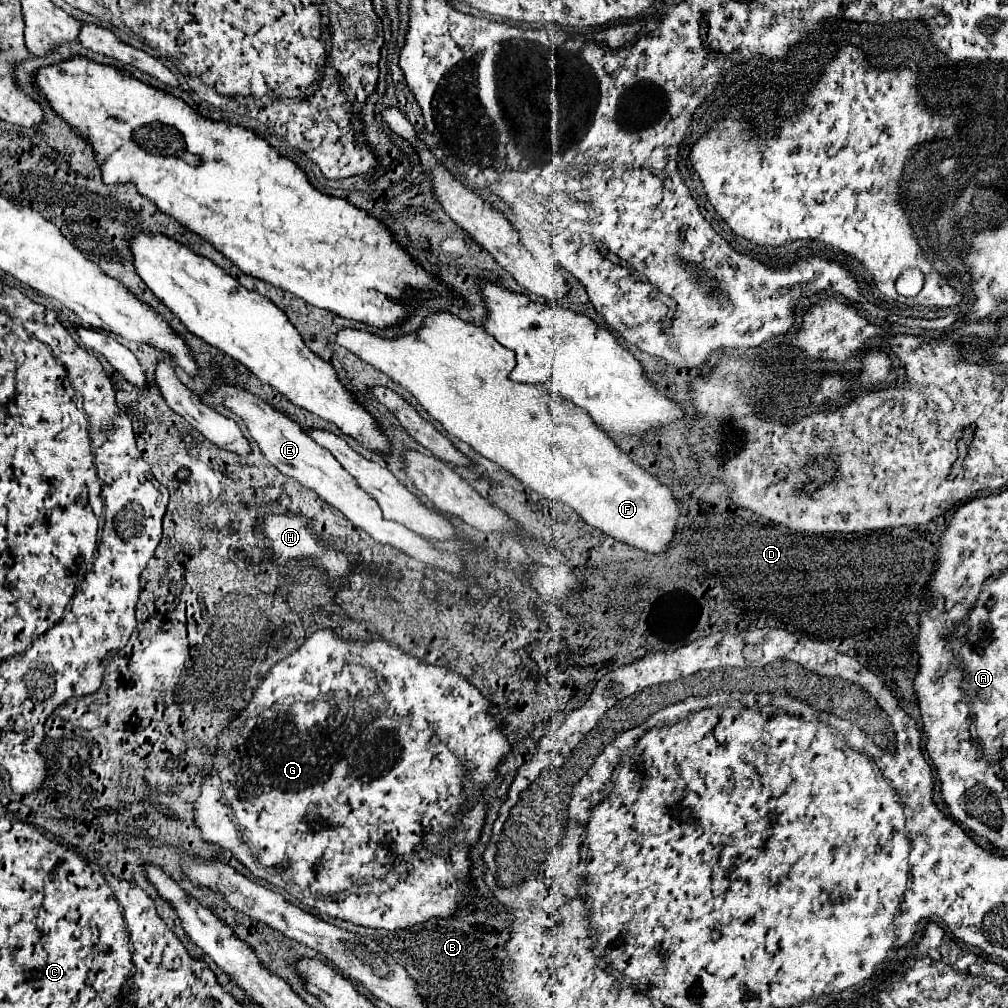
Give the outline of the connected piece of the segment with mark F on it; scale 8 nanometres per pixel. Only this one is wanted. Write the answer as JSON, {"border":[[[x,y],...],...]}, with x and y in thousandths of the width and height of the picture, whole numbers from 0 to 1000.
{"border":[[[438,308],[422,313],[420,323],[408,331],[380,335],[362,327],[338,325],[332,331],[332,339],[356,353],[360,359],[384,371],[404,389],[408,389],[414,399],[441,423],[445,431],[453,433],[471,448],[507,468],[523,484],[531,486],[543,496],[559,496],[559,500],[566,502],[578,516],[582,516],[584,522],[594,524],[610,536],[622,538],[646,550],[660,548],[664,544],[670,516],[676,508],[676,502],[670,498],[666,486],[654,480],[632,460],[628,460],[628,456],[592,425],[592,421],[578,405],[553,391],[543,389],[539,381],[509,379],[505,375],[507,367],[511,365],[509,347],[497,343],[481,327],[473,325],[471,321],[459,319],[443,308]]]}

